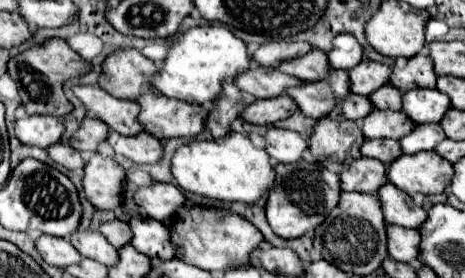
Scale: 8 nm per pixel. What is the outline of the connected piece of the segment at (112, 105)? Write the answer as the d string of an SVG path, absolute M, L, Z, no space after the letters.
M77 85L73 87L73 91L85 103L87 113L91 117L105 121L113 131L121 135L139 135L143 131L143 127L137 121L139 103L121 101L97 85L95 87Z

